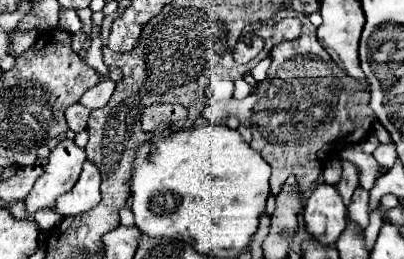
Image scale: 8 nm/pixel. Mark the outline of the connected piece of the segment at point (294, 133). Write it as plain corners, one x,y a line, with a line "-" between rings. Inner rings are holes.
299,16
303,30
301,36
293,42
281,42
271,50
271,66
267,70
267,80
259,84
257,92
251,92
243,100
227,100
227,102
211,102
203,117
210,123
223,124
227,118
235,116
241,126
247,126
253,134
251,148
261,154
261,158
271,166
271,194
277,196
281,192
287,176
297,176
297,184
301,192
307,192
311,184
317,182
323,170
323,162
331,156
339,156
343,148
349,144
361,142
375,122
375,112
369,108
369,94
363,92
363,82
341,72
333,60
327,58
327,52
321,48
315,36
315,26
307,16

